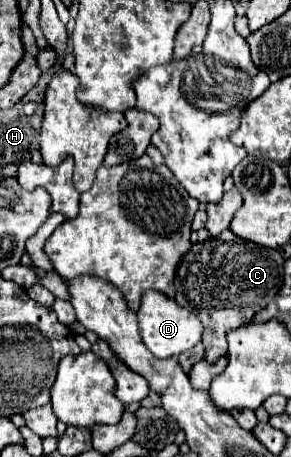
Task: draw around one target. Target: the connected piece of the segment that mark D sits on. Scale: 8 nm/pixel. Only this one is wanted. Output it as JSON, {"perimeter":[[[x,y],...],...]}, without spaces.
{"perimeter":[[[157,290],[143,292],[141,306],[137,310],[137,318],[139,318],[139,334],[141,334],[143,342],[145,342],[145,346],[157,358],[179,356],[181,352],[191,350],[195,344],[201,342],[203,324],[199,322],[199,318],[195,318],[195,314],[191,310],[179,306],[175,300],[167,298],[165,294],[161,294]]]}

